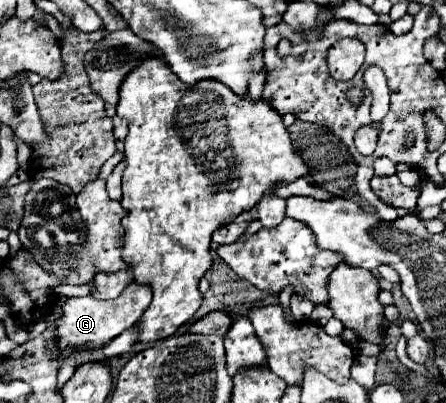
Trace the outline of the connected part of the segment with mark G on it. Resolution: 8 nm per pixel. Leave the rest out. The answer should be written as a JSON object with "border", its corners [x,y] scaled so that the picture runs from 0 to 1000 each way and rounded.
{"border":[[[294,702],[285,707],[262,742],[217,742],[209,732],[195,737],[164,737],[150,742],[141,757],[141,787],[128,797],[128,836],[132,861],[141,871],[164,871],[177,861],[213,866],[235,851],[244,851],[253,836],[262,836],[271,821],[294,811],[325,772],[325,762],[339,752],[339,712]]]}

